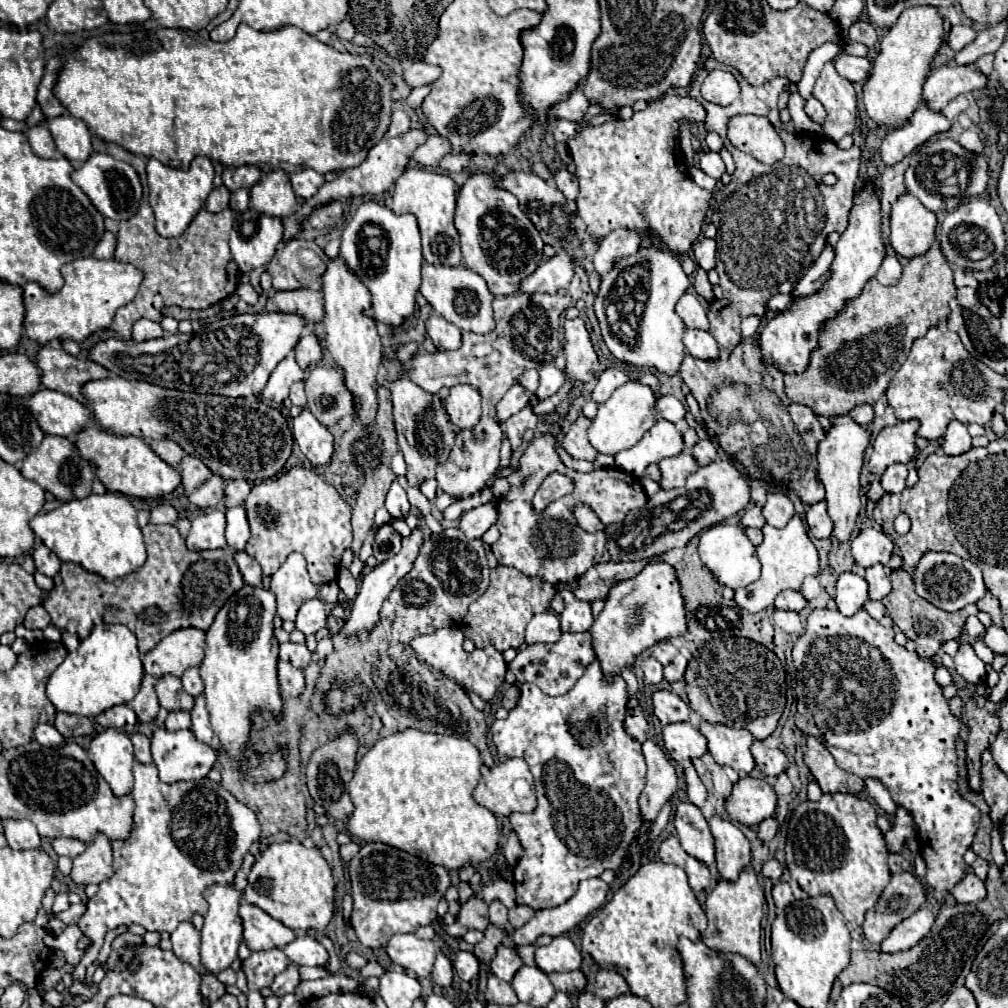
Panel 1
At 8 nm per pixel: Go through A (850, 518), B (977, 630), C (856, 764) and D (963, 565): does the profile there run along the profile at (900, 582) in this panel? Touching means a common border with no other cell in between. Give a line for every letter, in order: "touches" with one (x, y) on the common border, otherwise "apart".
A: apart
B: touches (965, 621)
C: touches (922, 656)
D: touches (935, 605)

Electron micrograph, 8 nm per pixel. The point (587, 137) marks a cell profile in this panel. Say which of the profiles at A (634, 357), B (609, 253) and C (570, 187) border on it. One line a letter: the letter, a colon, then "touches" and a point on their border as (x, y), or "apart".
A: touches (665, 247)
B: touches (625, 228)
C: touches (578, 184)

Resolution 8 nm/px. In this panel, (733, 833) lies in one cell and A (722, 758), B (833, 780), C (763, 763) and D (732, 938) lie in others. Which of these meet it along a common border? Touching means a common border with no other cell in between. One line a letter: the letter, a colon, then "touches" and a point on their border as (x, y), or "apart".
A: apart
B: apart
C: apart
D: touches (738, 876)

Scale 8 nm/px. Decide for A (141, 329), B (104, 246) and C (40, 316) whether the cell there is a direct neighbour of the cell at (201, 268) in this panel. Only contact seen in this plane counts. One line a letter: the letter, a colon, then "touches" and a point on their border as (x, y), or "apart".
A: touches (138, 320)
B: touches (115, 245)
C: touches (137, 289)

